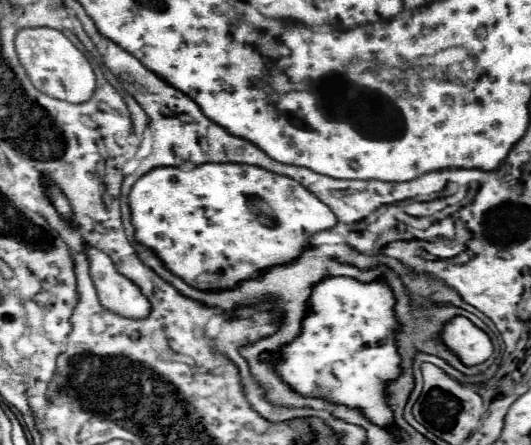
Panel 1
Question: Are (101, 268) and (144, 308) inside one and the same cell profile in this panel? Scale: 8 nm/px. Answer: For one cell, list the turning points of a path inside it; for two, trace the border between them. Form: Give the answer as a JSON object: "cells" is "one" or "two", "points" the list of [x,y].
{"cells":"one","points":[[122,303]]}

